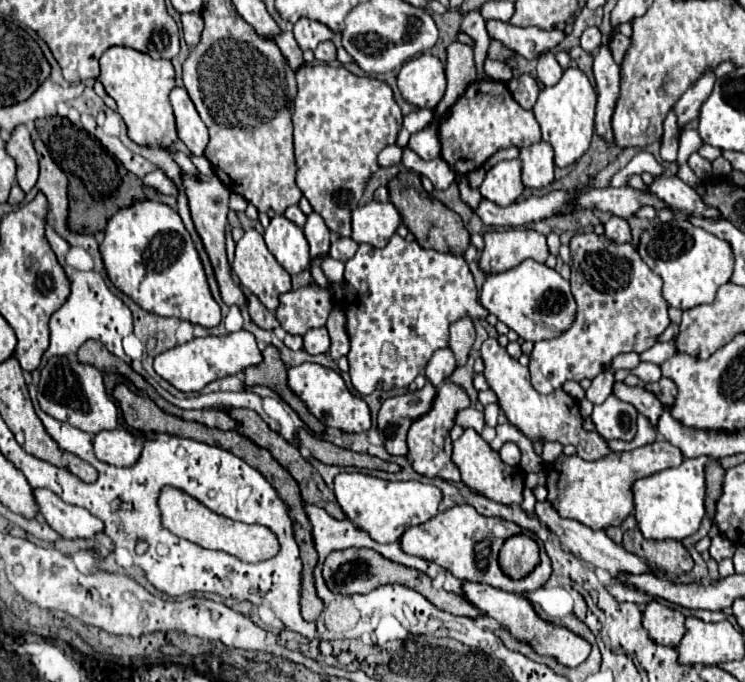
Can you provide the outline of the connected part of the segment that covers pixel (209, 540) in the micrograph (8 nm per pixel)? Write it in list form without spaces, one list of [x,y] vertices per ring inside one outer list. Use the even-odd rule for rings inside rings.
[[[163,488],[161,492],[161,498],[159,498],[159,508],[161,508],[161,520],[163,520],[163,526],[189,540],[189,542],[195,542],[203,548],[209,548],[209,550],[221,550],[221,552],[227,552],[243,562],[261,562],[261,560],[269,560],[271,556],[277,554],[279,550],[279,542],[275,538],[275,534],[265,528],[265,526],[249,526],[249,524],[243,524],[243,522],[233,522],[225,516],[219,516],[215,512],[211,512],[209,508],[205,508],[201,502],[197,502],[195,498],[191,498],[189,494],[181,492],[181,490],[175,490],[175,488]]]

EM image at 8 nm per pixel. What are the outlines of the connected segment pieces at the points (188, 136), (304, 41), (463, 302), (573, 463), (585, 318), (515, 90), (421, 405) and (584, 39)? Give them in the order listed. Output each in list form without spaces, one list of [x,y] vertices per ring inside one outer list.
[[[173,88],[171,94],[171,106],[177,118],[177,134],[179,140],[195,154],[201,156],[207,142],[209,142],[209,134],[207,134],[207,126],[201,122],[191,98],[187,96],[185,88]]]
[[[301,18],[295,24],[293,34],[295,34],[295,40],[297,40],[301,50],[315,50],[319,42],[333,38],[331,28],[327,28],[325,24],[317,22],[317,20],[309,20],[309,18]]]
[[[395,234],[385,248],[359,244],[359,250],[351,262],[345,262],[345,286],[347,334],[351,342],[351,350],[347,354],[349,376],[359,394],[407,388],[423,372],[433,352],[449,346],[449,326],[453,322],[465,316],[475,320],[489,314],[477,298],[477,286],[463,256],[425,250],[415,240],[407,242],[399,234]]]
[[[655,440],[647,446],[627,450],[627,452],[611,452],[607,458],[587,462],[579,456],[565,456],[561,454],[551,466],[545,464],[547,472],[547,500],[561,518],[577,520],[593,530],[603,530],[609,526],[619,526],[631,512],[633,500],[629,496],[629,488],[637,478],[651,476],[665,468],[679,466],[683,462],[681,450],[675,448],[667,440]]]
[[[577,234],[571,240],[571,292],[577,302],[577,312],[571,328],[557,338],[541,340],[535,344],[529,356],[531,384],[539,394],[551,394],[559,390],[567,380],[593,380],[601,370],[609,368],[611,360],[621,352],[643,352],[655,344],[657,336],[671,324],[667,316],[667,302],[661,296],[661,278],[651,272],[651,268],[639,258],[633,244],[617,244],[607,236],[597,234]]]
[[[521,74],[521,76],[513,78],[507,86],[509,86],[511,96],[519,102],[519,106],[523,106],[527,110],[535,106],[537,96],[539,96],[539,86],[531,74]]]
[[[431,382],[425,384],[423,390],[411,390],[403,396],[387,398],[377,416],[377,428],[383,438],[385,450],[393,456],[407,454],[407,430],[415,418],[425,414],[431,408],[431,400],[435,396],[435,386]]]
[[[587,28],[581,36],[581,48],[589,54],[595,54],[595,50],[601,46],[601,40],[603,40],[603,36],[597,28]]]

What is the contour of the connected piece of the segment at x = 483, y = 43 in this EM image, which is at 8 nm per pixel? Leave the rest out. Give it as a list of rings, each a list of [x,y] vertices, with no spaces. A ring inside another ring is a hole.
[[[469,12],[460,24],[460,31],[467,32],[467,34],[475,40],[473,51],[475,65],[477,66],[477,80],[488,78],[483,70],[483,64],[487,57],[487,50],[491,38],[487,30],[485,30],[485,20],[483,20],[483,16],[481,16],[479,12]]]

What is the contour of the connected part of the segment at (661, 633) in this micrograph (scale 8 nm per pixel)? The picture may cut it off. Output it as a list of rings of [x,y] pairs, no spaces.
[[[651,602],[643,612],[643,628],[647,630],[649,638],[663,646],[679,646],[685,634],[685,616],[677,610],[671,610],[659,602]]]

